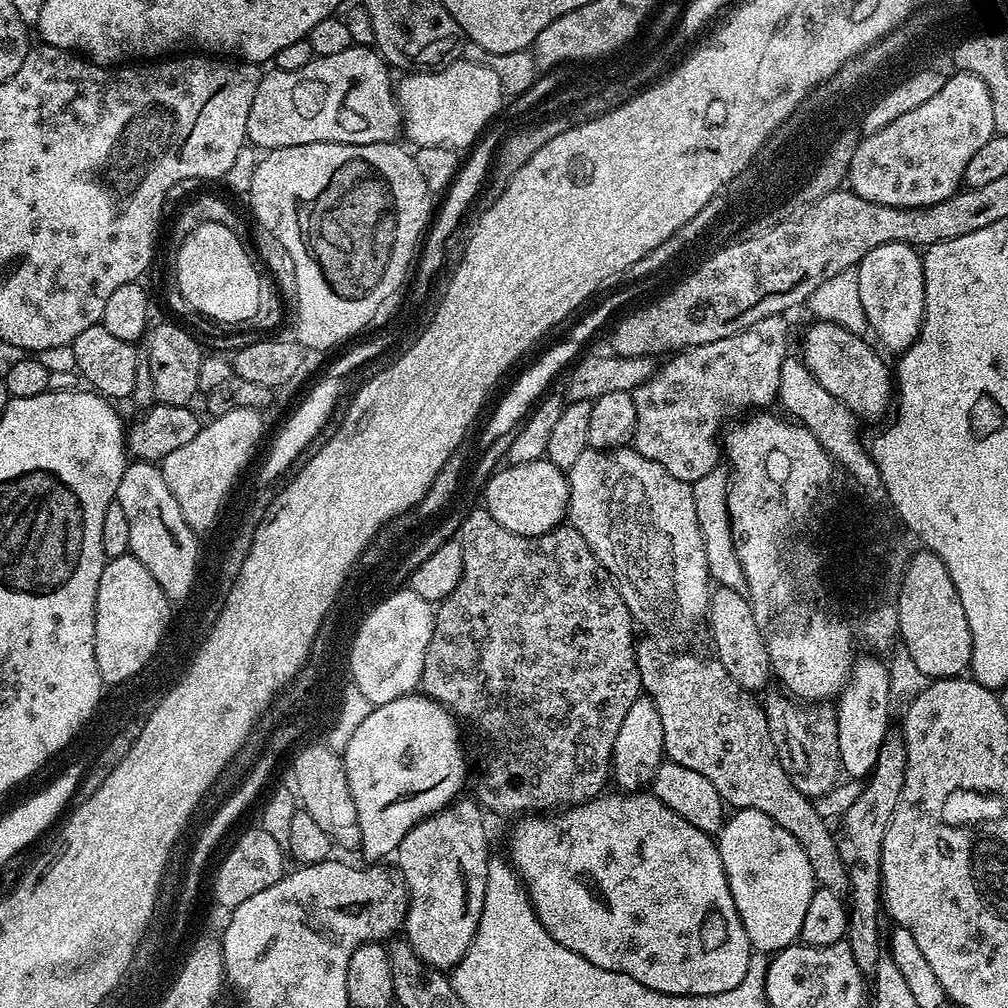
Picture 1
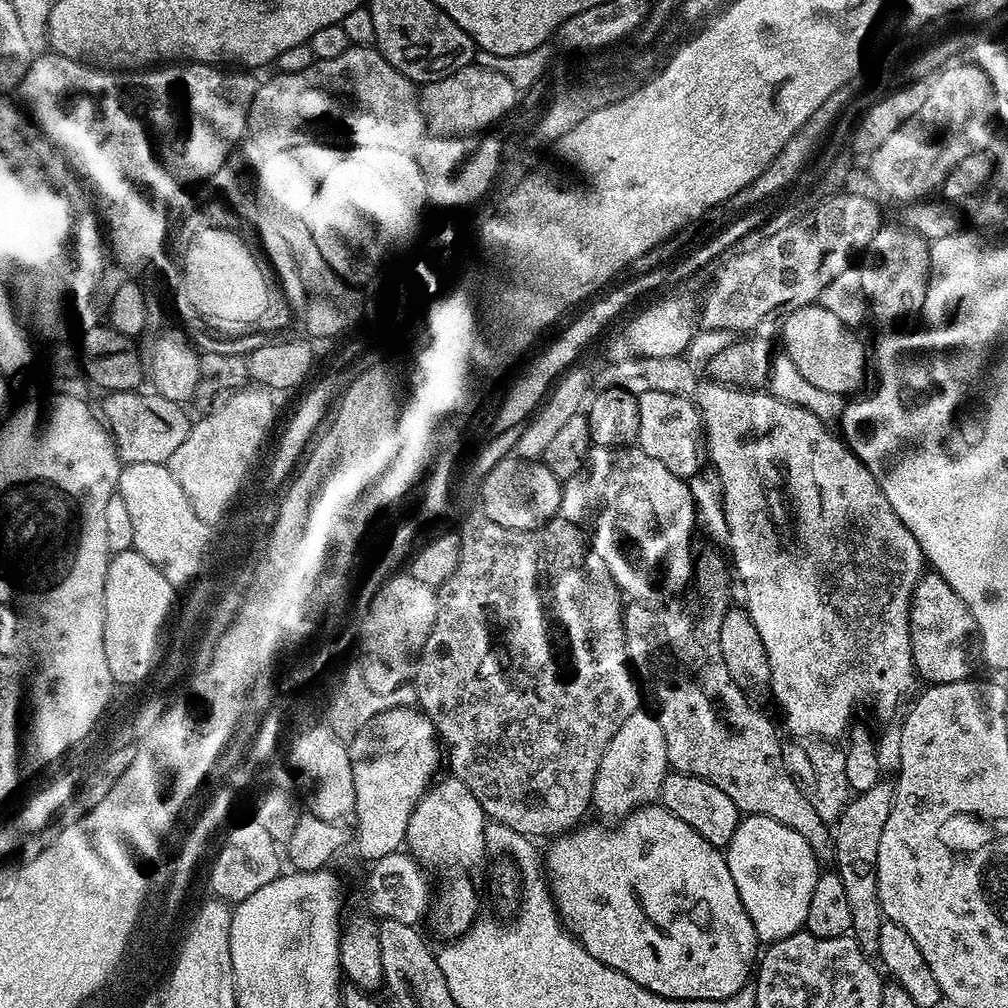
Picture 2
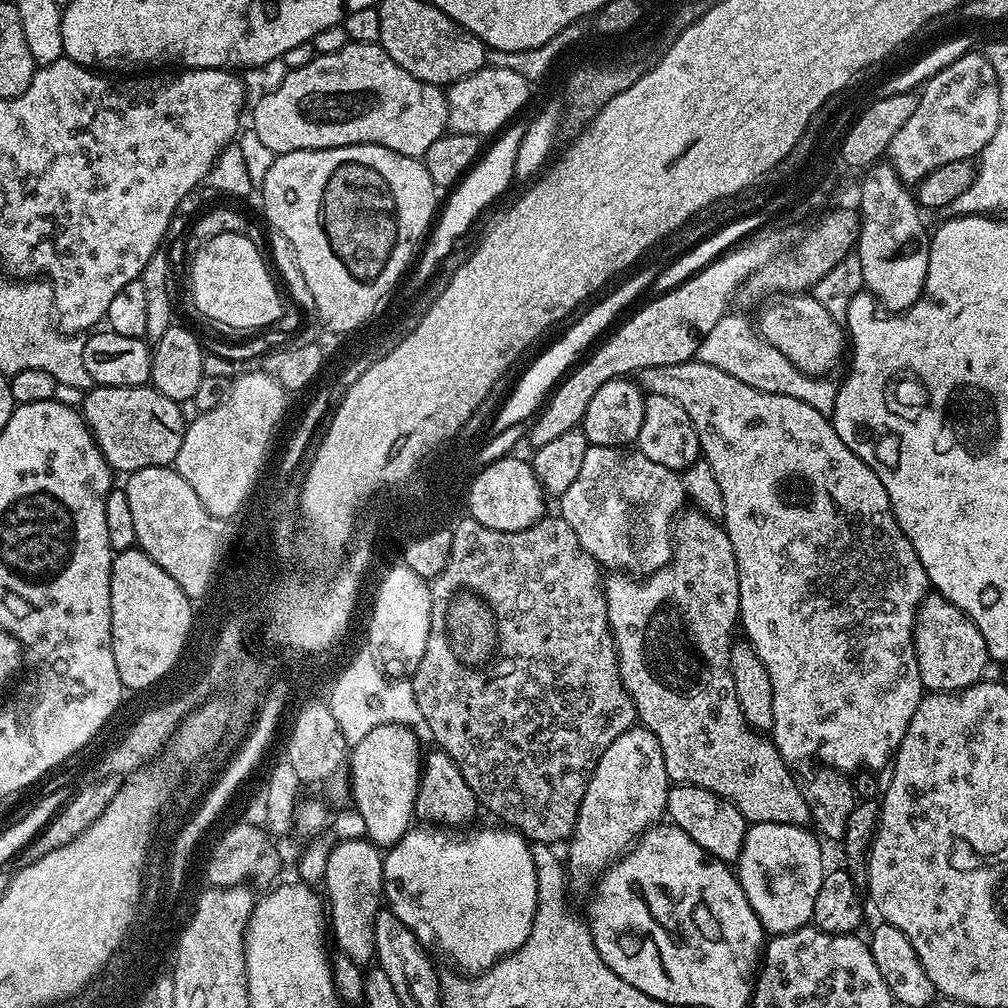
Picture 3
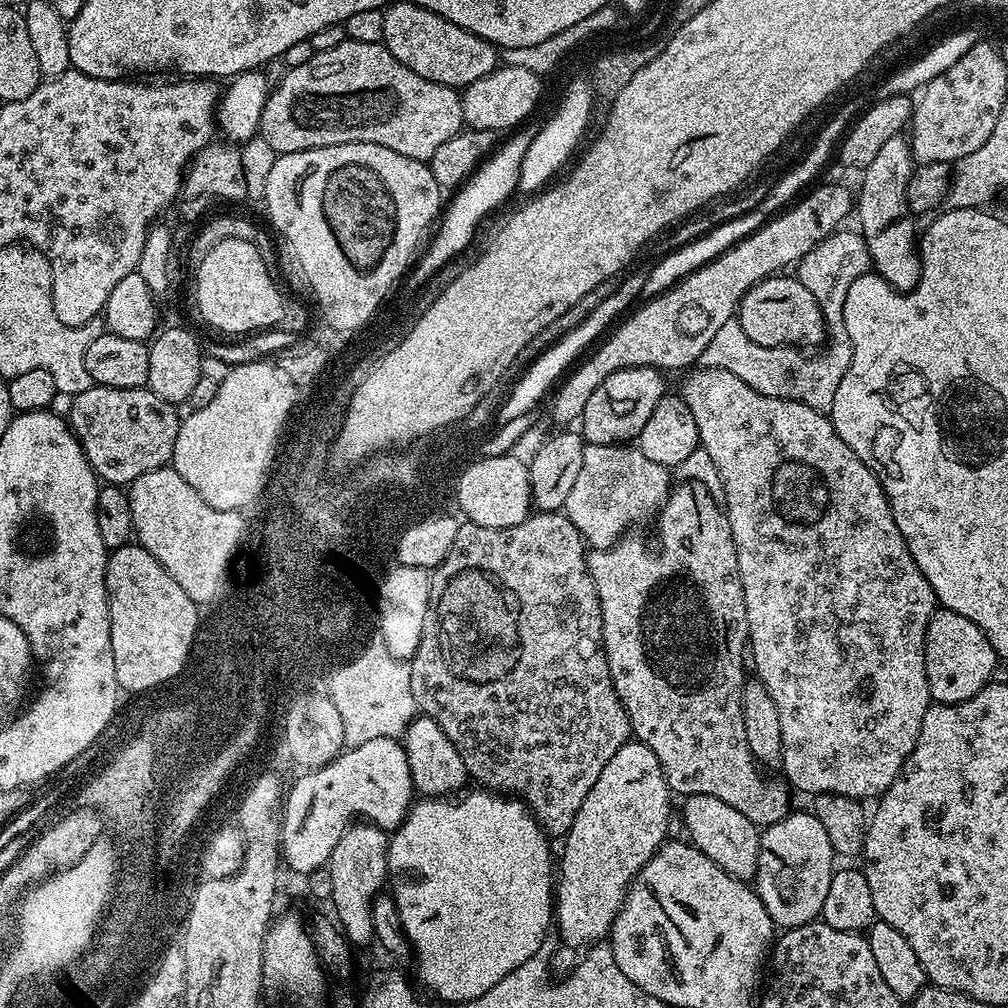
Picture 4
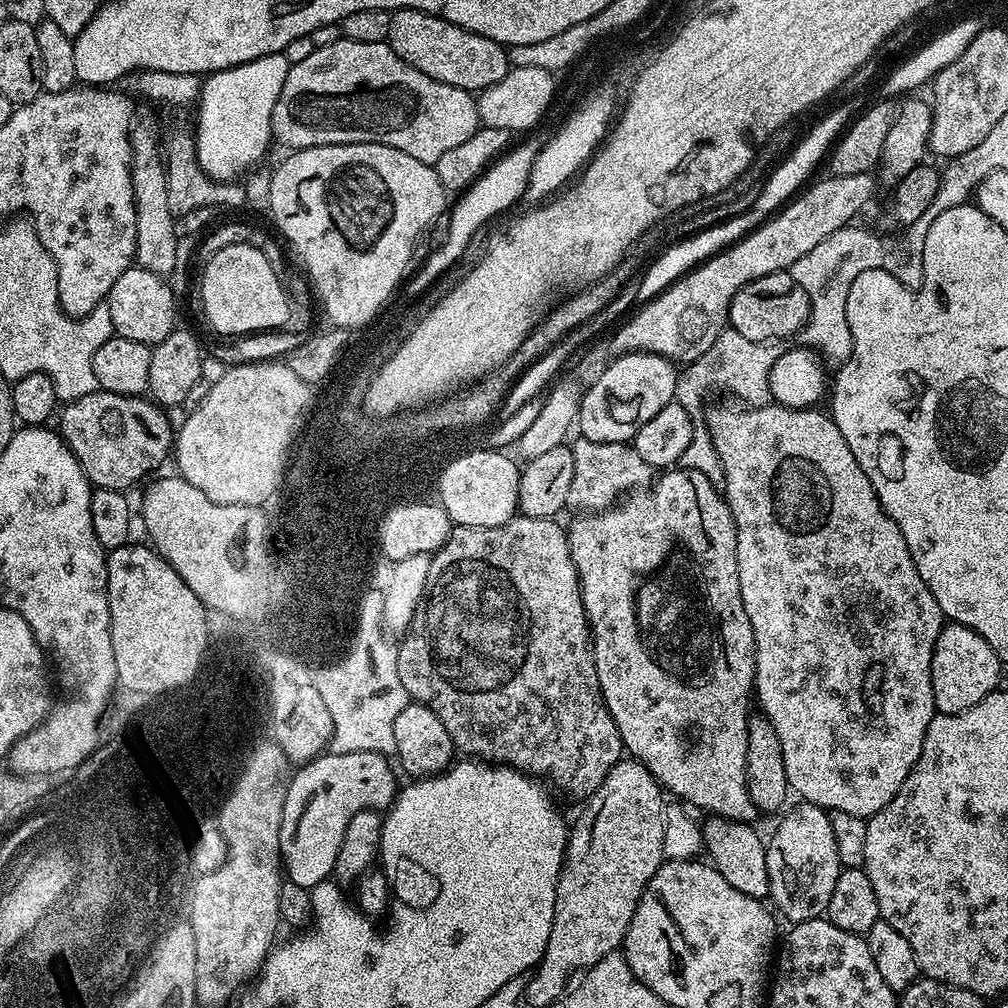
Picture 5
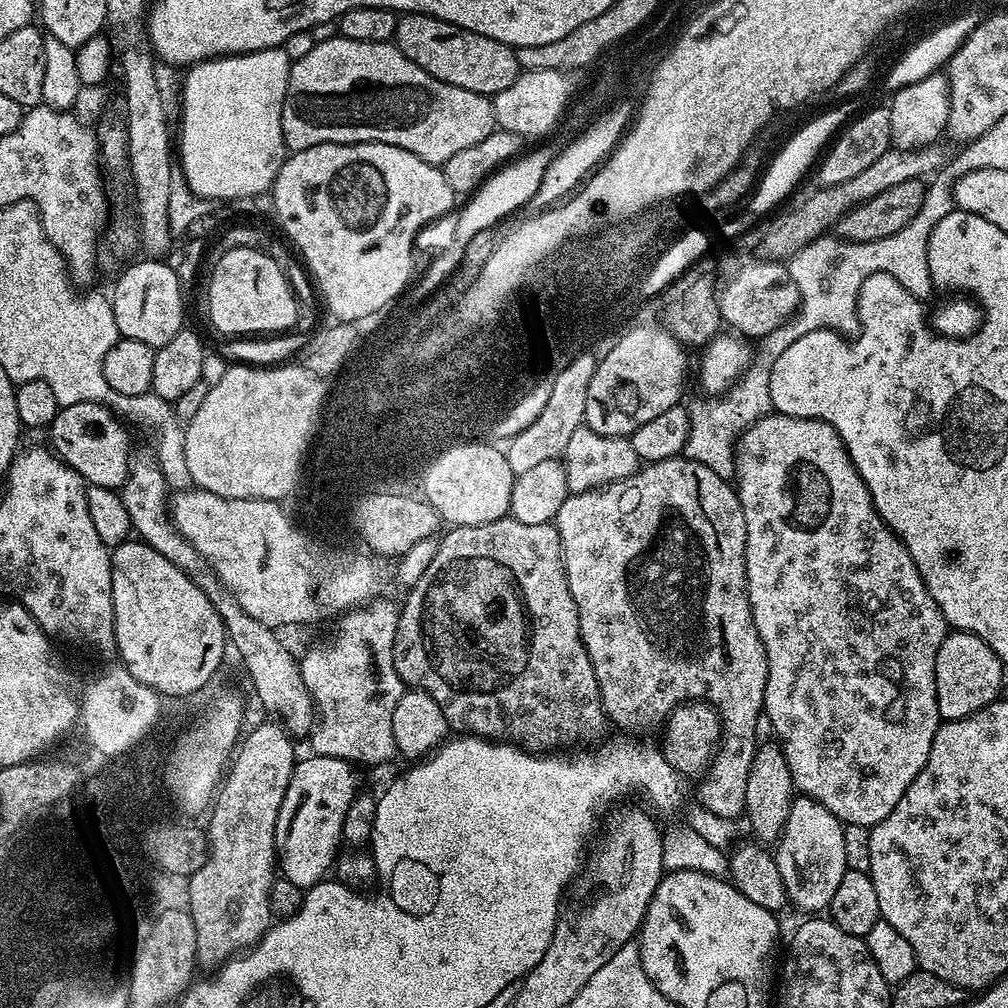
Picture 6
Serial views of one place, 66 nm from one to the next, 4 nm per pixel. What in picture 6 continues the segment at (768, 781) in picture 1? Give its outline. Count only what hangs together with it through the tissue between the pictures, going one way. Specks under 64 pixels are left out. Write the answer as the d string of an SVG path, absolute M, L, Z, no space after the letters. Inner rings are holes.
M671 456L665 460L654 460L645 463L633 476L605 484L603 488L591 488L588 492L569 494L558 510L555 521L566 582L570 586L570 594L578 606L578 626L580 637L586 646L586 654L590 658L590 666L594 666L594 678L598 678L598 690L604 703L604 714L609 721L617 724L617 729L628 734L640 734L643 728L659 729L668 716L680 704L688 701L704 701L715 708L720 716L719 747L708 765L708 769L699 781L700 789L696 796L700 804L712 816L720 820L732 820L735 816L745 815L747 775L750 774L751 760L754 758L758 738L756 727L759 726L764 710L766 694L766 650L762 646L762 638L758 638L758 630L754 626L752 607L746 586L746 518L742 518L742 506L736 496L736 489L729 481L718 478L710 466L702 466L702 462L687 460L685 456Z

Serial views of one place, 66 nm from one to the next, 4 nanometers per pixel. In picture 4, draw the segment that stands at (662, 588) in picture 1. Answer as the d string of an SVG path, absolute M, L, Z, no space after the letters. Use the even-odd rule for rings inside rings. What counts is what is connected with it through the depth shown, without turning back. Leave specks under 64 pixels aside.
M585 443L582 470L574 481L562 509L564 515L578 526L580 535L593 549L610 548L625 534L631 533L659 513L668 501L669 469L650 462L639 447L618 444ZM632 447L632 448L628 448Z

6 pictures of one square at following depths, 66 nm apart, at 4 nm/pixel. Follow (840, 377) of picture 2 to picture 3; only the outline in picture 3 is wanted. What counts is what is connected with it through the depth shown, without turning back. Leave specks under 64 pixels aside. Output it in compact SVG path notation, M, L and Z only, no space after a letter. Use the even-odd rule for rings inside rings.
M785 294L771 302L765 303L759 309L760 324L758 320L758 336L769 348L777 348L784 355L785 360L789 360L798 370L802 370L806 376L817 378L827 377L840 364L840 359L846 356L846 332L841 321L835 320L810 294Z

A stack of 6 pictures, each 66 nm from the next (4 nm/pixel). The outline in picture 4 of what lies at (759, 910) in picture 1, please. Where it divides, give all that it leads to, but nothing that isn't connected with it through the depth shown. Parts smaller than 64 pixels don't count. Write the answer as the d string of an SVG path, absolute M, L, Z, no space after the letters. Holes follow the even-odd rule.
M793 811L761 831L754 891L766 906L773 925L781 924L781 929L787 930L811 924L819 917L822 902L826 902L826 890L830 890L832 860L829 835L811 811Z

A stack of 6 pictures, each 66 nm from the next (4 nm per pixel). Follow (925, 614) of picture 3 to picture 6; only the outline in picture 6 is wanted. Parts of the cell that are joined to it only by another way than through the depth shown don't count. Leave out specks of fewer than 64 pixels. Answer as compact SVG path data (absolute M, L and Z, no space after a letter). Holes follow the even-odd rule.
M949 631L942 646L938 646L938 658L934 662L936 679L936 697L938 714L941 721L966 718L988 704L992 704L1001 695L1006 665L978 638L969 632Z

